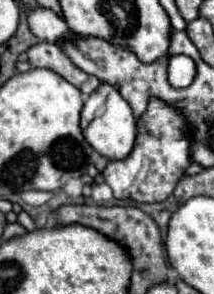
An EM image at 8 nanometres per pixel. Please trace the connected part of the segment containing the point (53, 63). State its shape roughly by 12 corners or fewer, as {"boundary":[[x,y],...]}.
{"boundary":[[57,44],[27,50],[33,68],[49,68],[89,96],[101,84]]}

